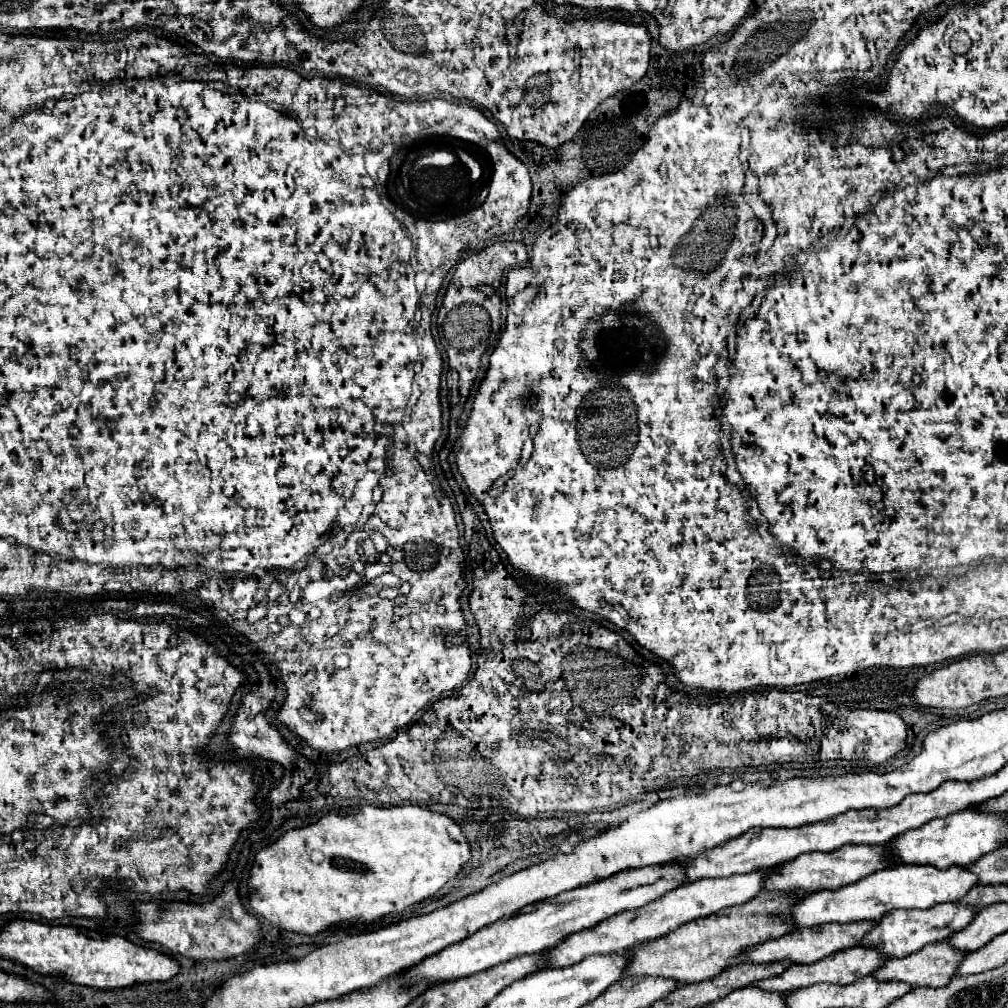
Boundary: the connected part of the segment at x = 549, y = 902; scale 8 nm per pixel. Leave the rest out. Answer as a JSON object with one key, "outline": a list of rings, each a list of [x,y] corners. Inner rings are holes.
{"outline":[[[663,863],[663,865],[651,865],[651,867],[639,867],[639,869],[625,869],[625,871],[619,871],[611,877],[607,877],[607,879],[601,879],[597,883],[561,893],[557,897],[551,897],[551,899],[545,899],[539,903],[531,903],[531,905],[523,907],[521,911],[517,911],[515,915],[503,917],[489,927],[483,927],[475,935],[455,943],[453,947],[447,947],[441,953],[427,957],[423,963],[405,971],[403,977],[409,983],[417,981],[421,977],[427,977],[433,983],[451,981],[457,977],[479,973],[483,969],[505,963],[505,961],[519,957],[519,955],[553,949],[571,933],[595,927],[597,923],[601,923],[601,921],[605,921],[621,911],[635,911],[651,901],[657,901],[665,893],[669,893],[685,883],[687,883],[685,867],[679,863]]]}

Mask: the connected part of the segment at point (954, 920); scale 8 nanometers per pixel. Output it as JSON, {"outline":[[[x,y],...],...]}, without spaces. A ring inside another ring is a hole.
{"outline":[[[945,903],[943,907],[935,907],[935,911],[891,911],[887,919],[881,919],[875,929],[867,933],[867,939],[863,939],[861,945],[879,949],[887,957],[907,957],[921,947],[937,941],[945,941],[975,917],[975,907],[963,905],[963,903]]]}

